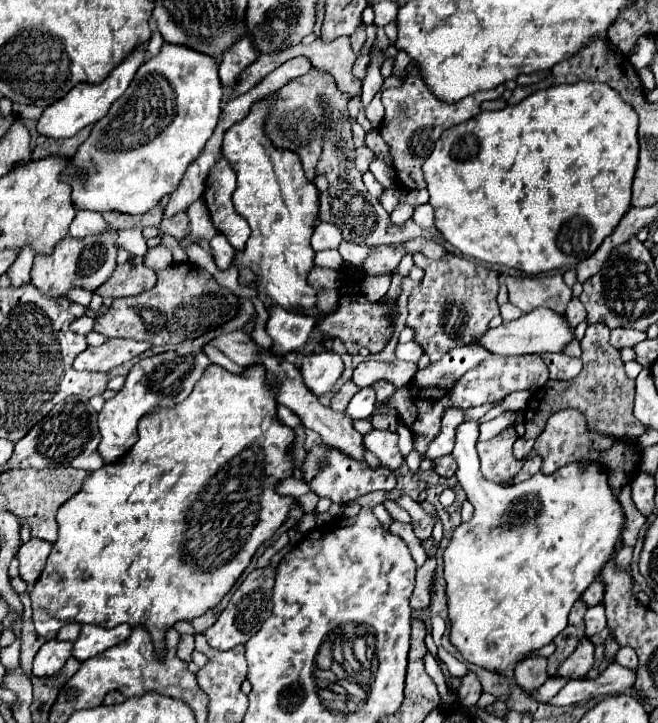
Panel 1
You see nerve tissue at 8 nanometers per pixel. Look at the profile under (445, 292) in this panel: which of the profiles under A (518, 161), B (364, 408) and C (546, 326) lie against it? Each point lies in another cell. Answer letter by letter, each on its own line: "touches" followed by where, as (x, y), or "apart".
A: touches (470, 258)
B: apart
C: touches (482, 335)

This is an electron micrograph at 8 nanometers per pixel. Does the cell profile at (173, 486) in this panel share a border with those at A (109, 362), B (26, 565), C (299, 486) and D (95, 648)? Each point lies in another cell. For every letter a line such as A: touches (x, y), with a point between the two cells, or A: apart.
A: apart
B: touches (44, 565)
C: touches (282, 493)
D: touches (106, 627)

